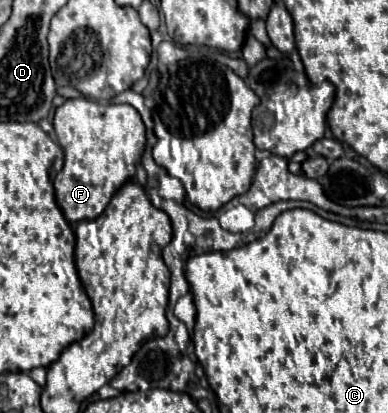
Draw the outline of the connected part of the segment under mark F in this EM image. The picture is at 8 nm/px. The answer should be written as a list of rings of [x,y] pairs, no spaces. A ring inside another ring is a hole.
[[[76,98],[56,108],[54,130],[66,156],[64,168],[54,178],[56,202],[70,224],[96,220],[112,196],[136,176],[136,164],[146,148],[142,118],[128,104],[96,104]]]

